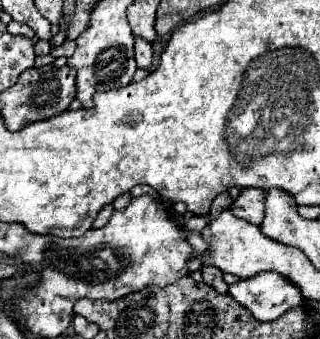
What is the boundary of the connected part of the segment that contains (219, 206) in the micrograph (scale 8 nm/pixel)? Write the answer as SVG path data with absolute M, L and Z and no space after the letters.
M222 192L222 194L216 196L216 200L214 200L214 204L212 204L212 208L210 208L210 216L216 218L222 210L228 210L230 204L232 204L232 198L228 196L228 192Z

